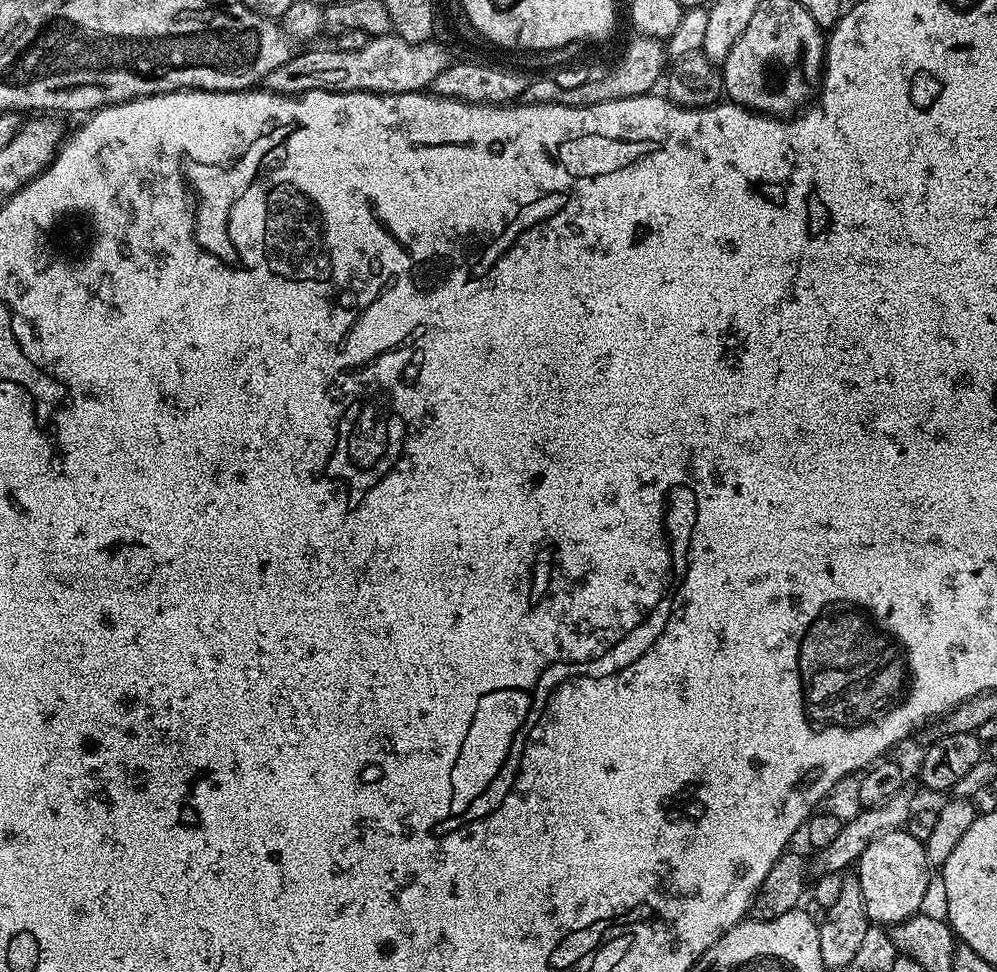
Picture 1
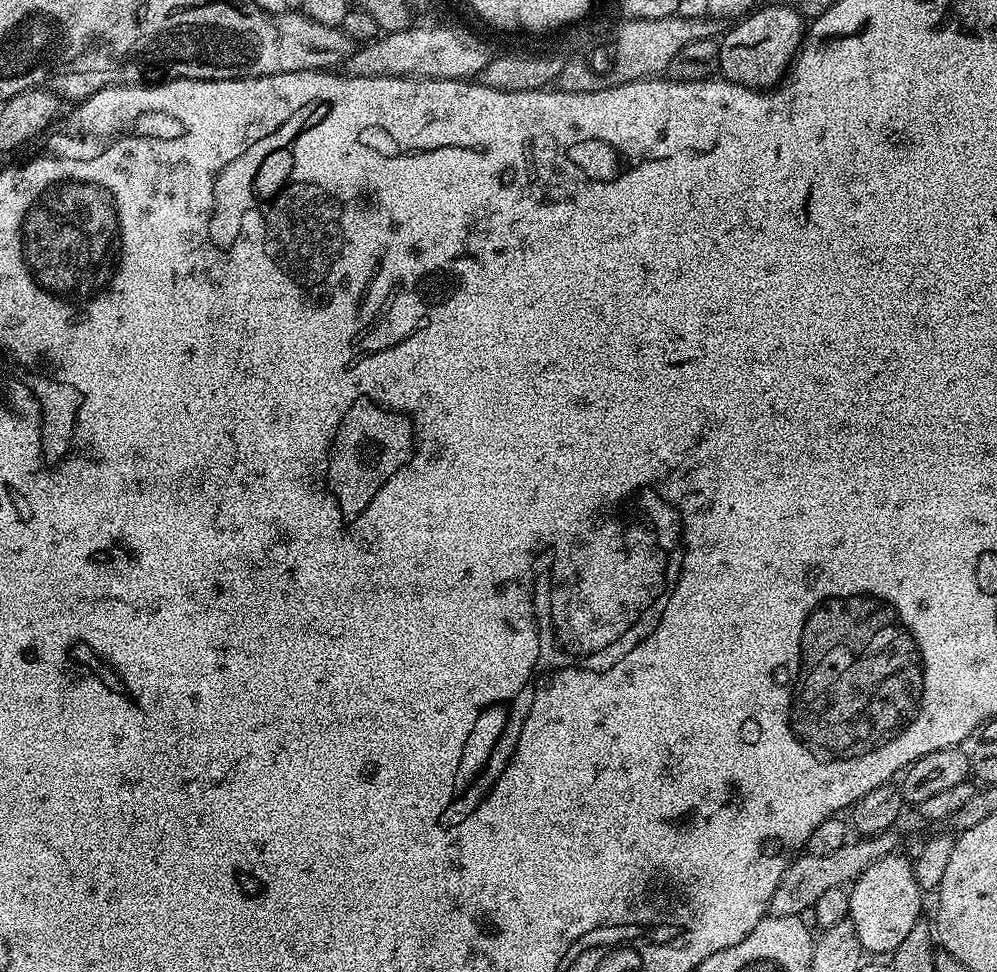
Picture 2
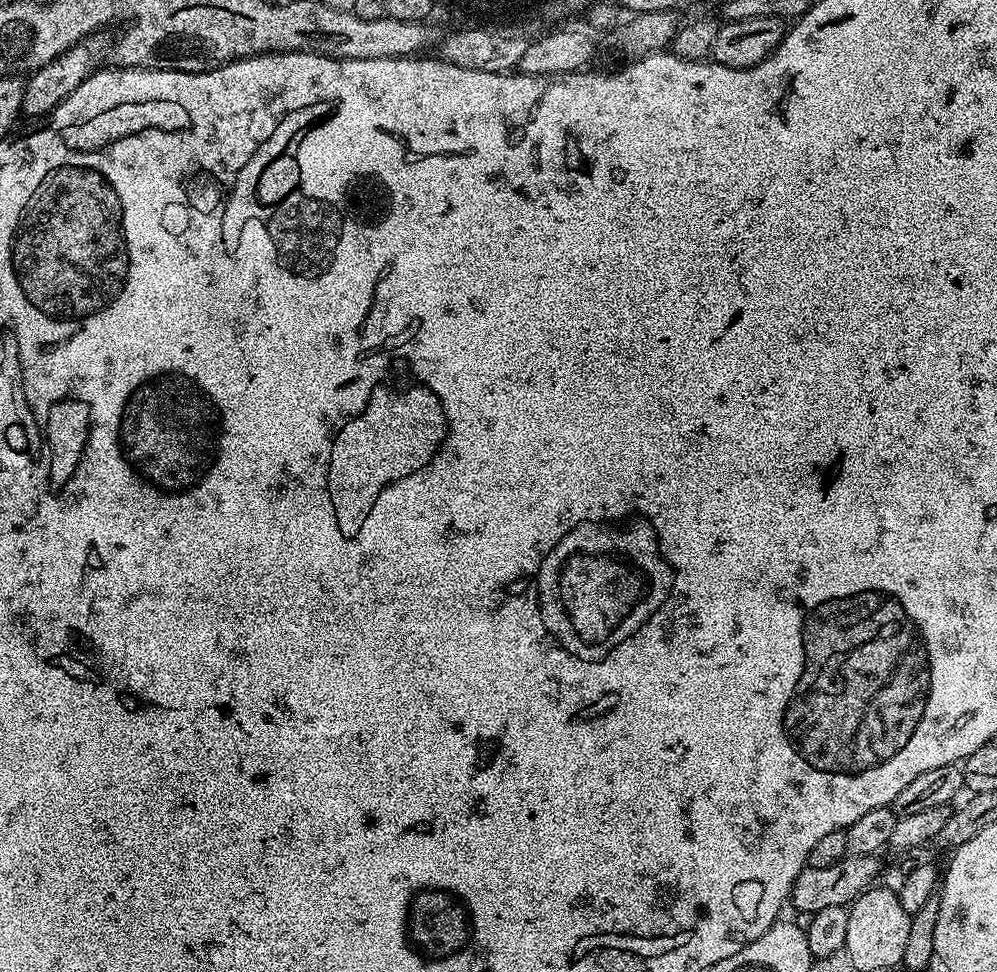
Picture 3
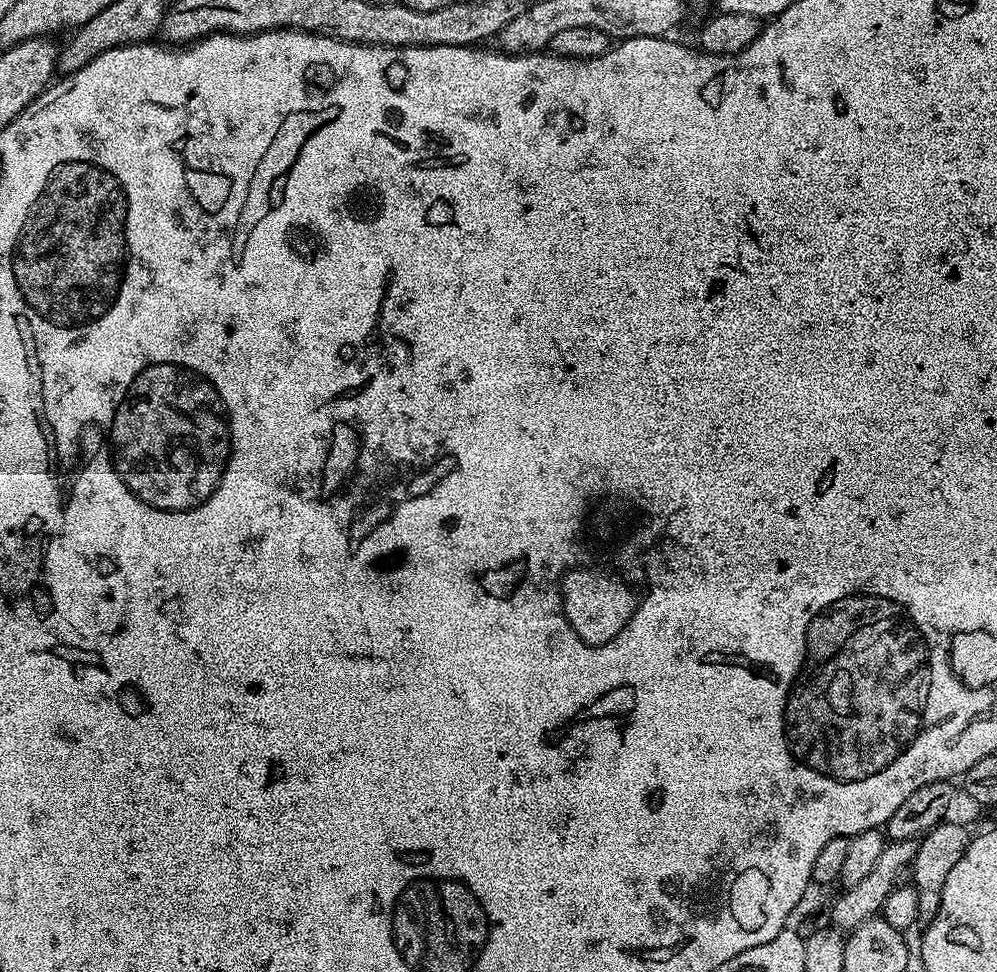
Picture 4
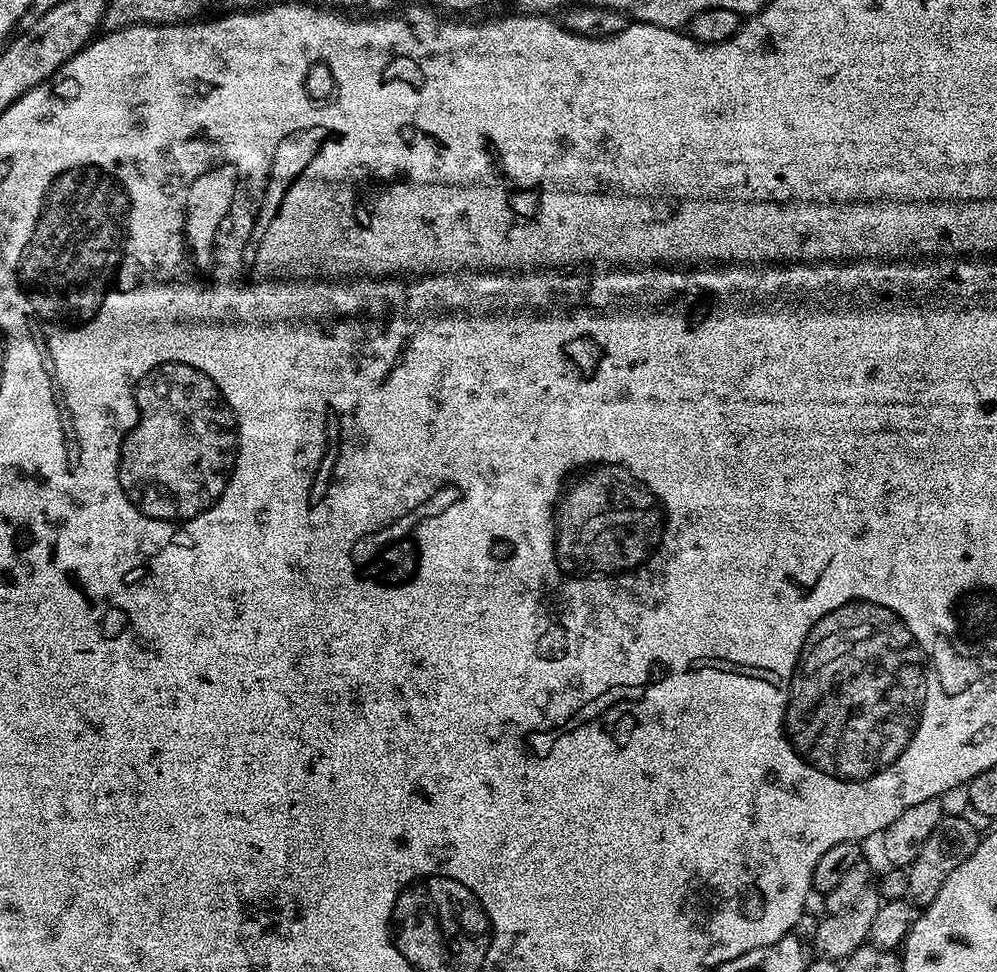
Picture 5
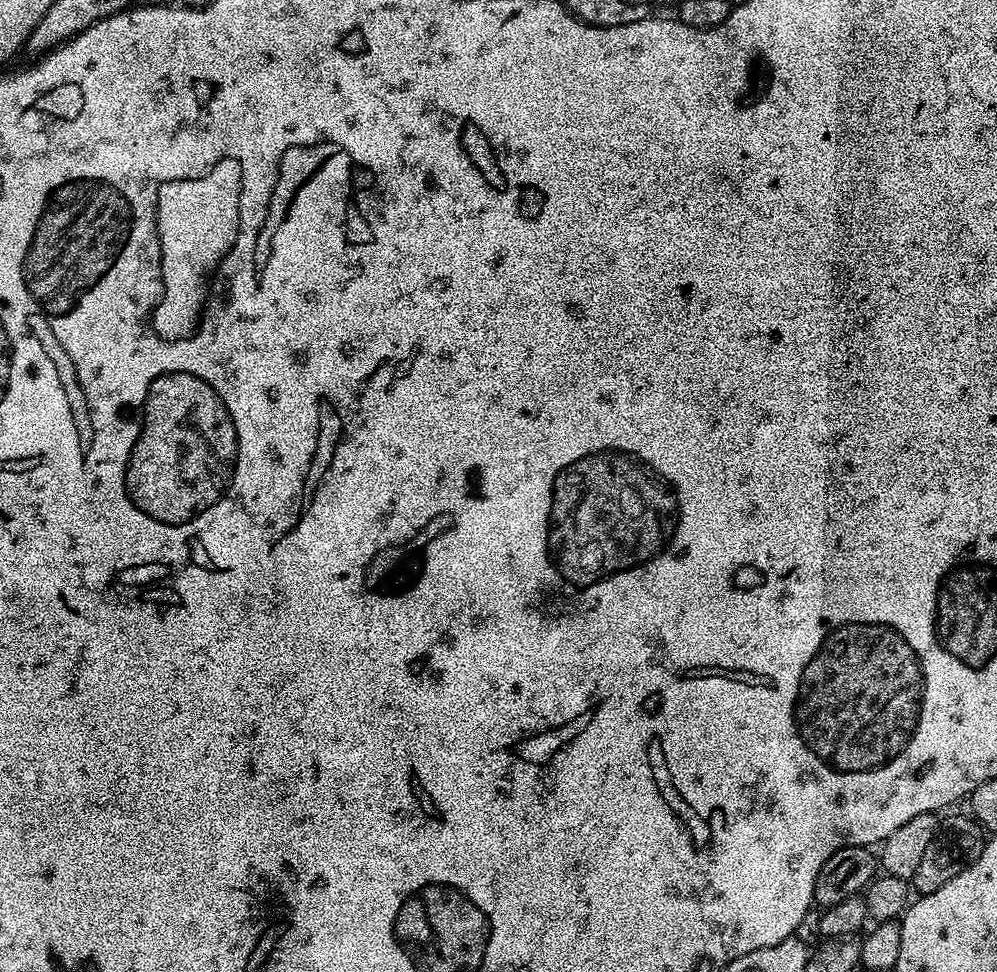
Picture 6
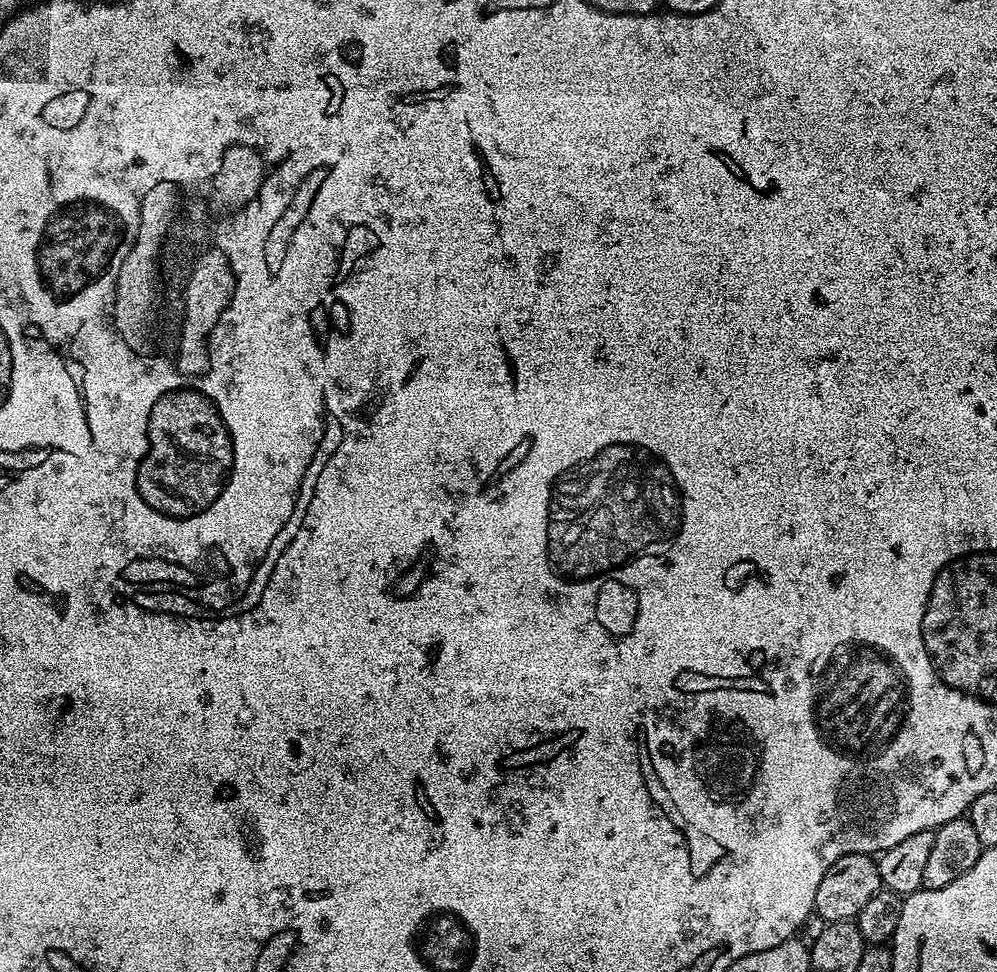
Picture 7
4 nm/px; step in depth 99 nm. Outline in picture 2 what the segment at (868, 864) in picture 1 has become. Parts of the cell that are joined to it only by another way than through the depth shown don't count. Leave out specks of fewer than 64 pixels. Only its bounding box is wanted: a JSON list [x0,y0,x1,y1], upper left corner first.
[848,854,926,953]

